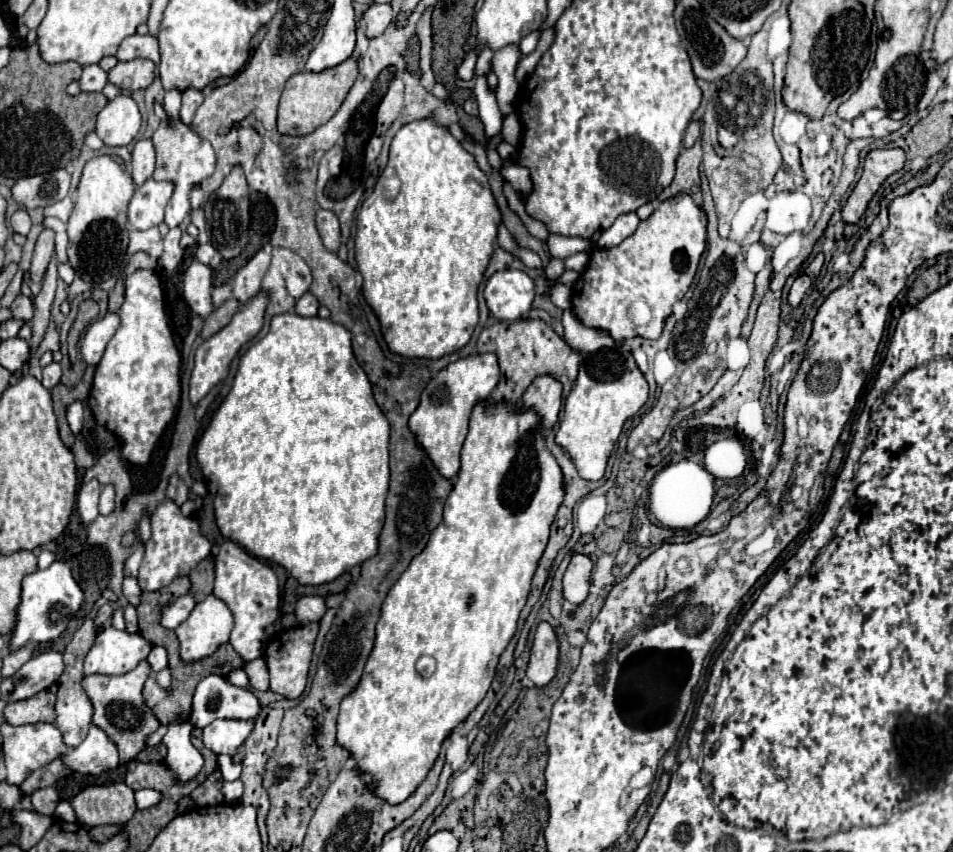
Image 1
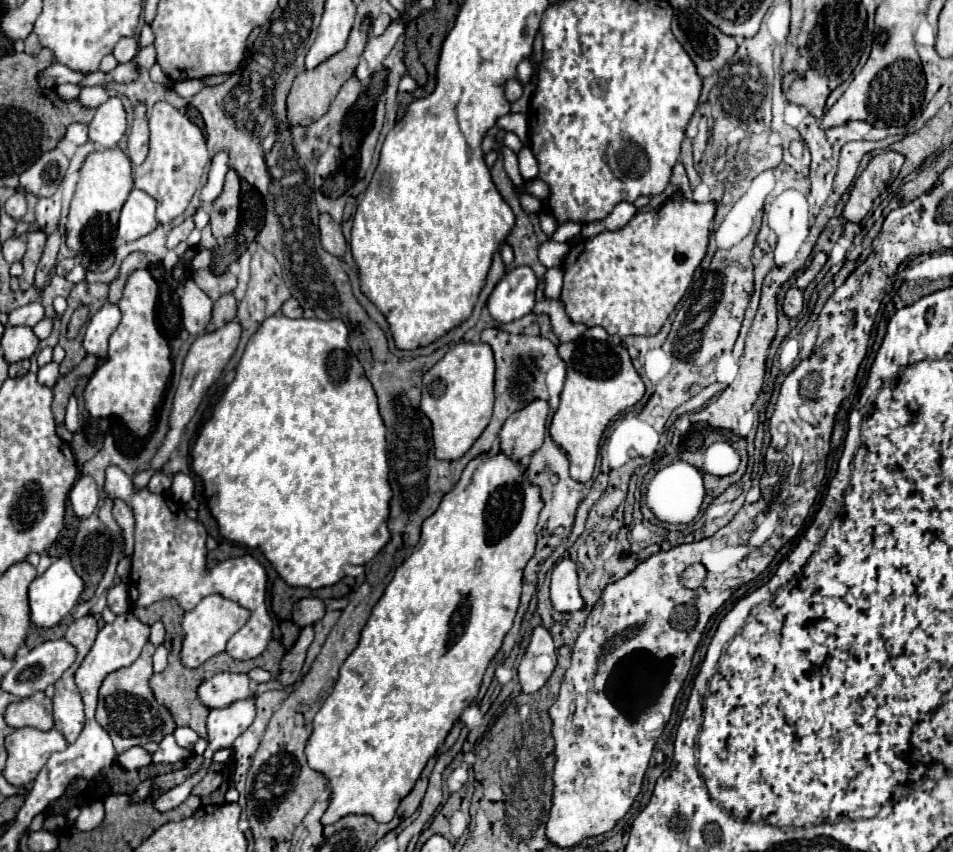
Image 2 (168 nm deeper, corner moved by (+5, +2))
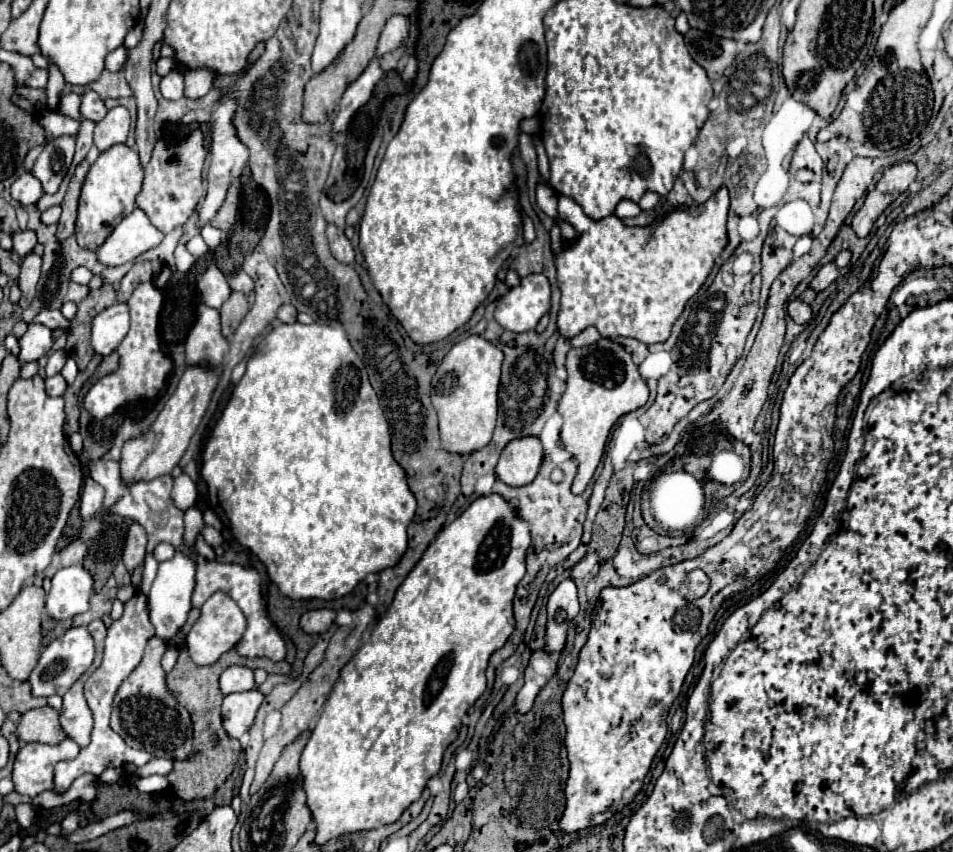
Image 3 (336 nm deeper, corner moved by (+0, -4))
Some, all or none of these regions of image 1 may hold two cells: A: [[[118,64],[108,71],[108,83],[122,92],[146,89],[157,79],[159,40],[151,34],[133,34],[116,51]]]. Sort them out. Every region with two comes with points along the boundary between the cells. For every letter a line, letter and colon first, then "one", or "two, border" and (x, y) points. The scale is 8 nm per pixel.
A: two, border (119, 61), (144, 57), (151, 59), (156, 64)

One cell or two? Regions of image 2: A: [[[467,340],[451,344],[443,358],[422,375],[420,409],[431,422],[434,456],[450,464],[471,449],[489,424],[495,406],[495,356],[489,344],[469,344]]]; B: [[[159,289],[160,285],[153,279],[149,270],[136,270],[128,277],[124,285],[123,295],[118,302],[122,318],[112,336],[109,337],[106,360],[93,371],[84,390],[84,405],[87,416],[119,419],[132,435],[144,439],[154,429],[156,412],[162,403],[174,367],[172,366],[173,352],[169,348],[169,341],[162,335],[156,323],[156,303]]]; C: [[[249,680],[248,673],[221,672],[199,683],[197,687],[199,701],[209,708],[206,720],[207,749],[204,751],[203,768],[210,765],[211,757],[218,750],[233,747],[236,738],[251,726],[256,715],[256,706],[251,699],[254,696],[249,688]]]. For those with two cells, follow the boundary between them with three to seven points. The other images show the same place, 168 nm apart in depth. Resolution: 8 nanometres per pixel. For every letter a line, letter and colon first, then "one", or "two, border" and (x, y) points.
A: one
B: one
C: two, border (250, 699), (240, 699), (226, 707), (214, 708), (209, 711)

